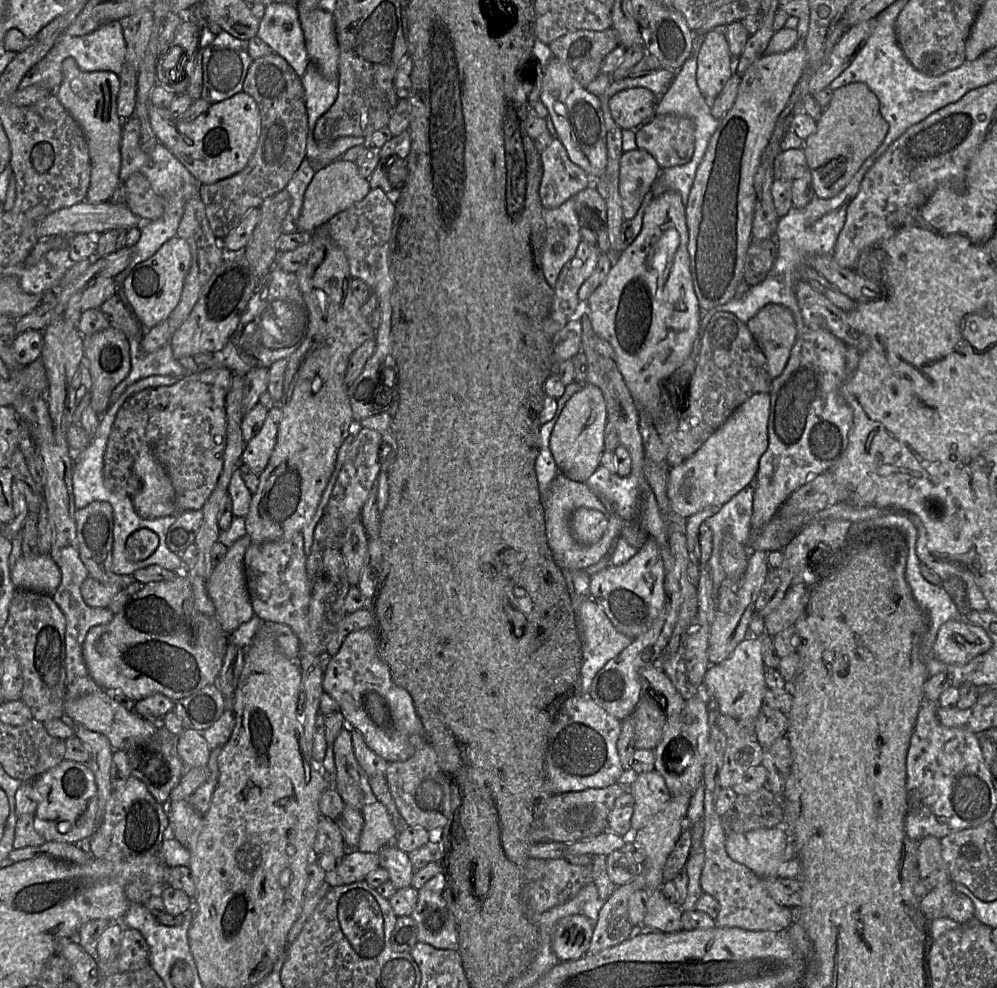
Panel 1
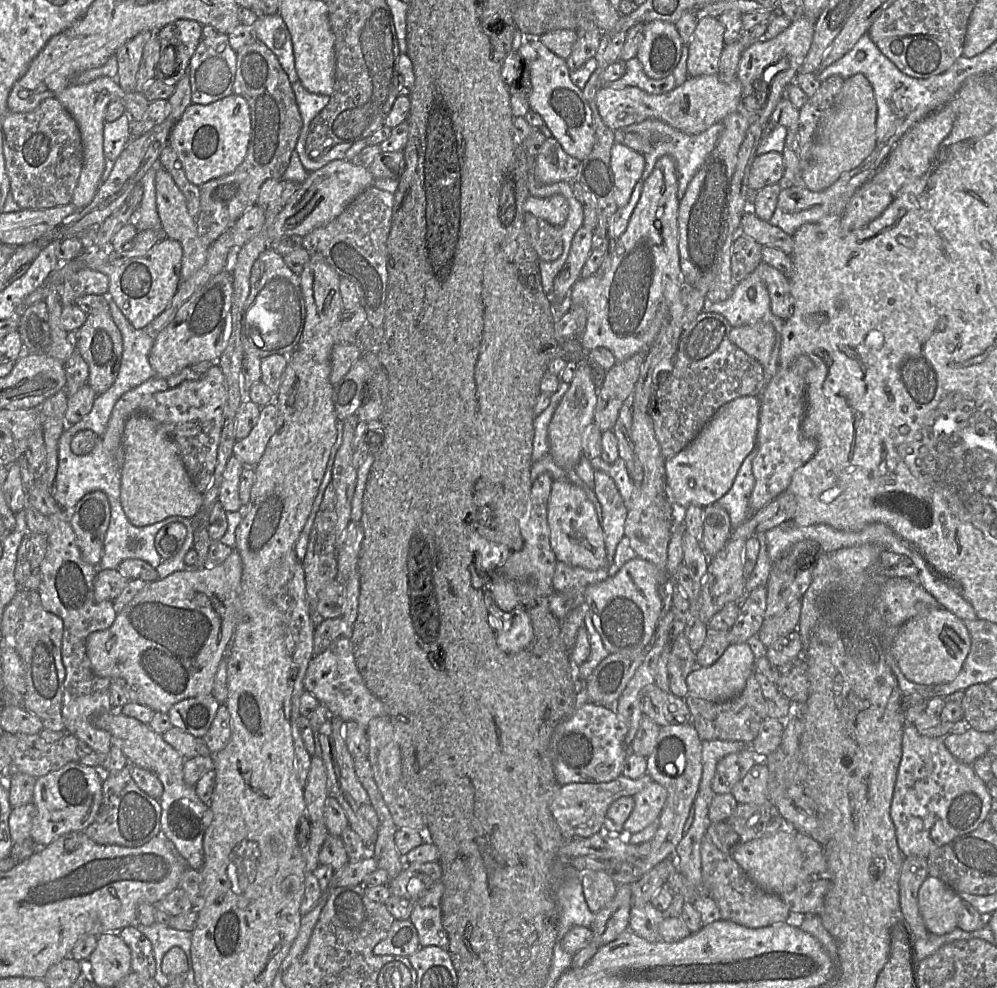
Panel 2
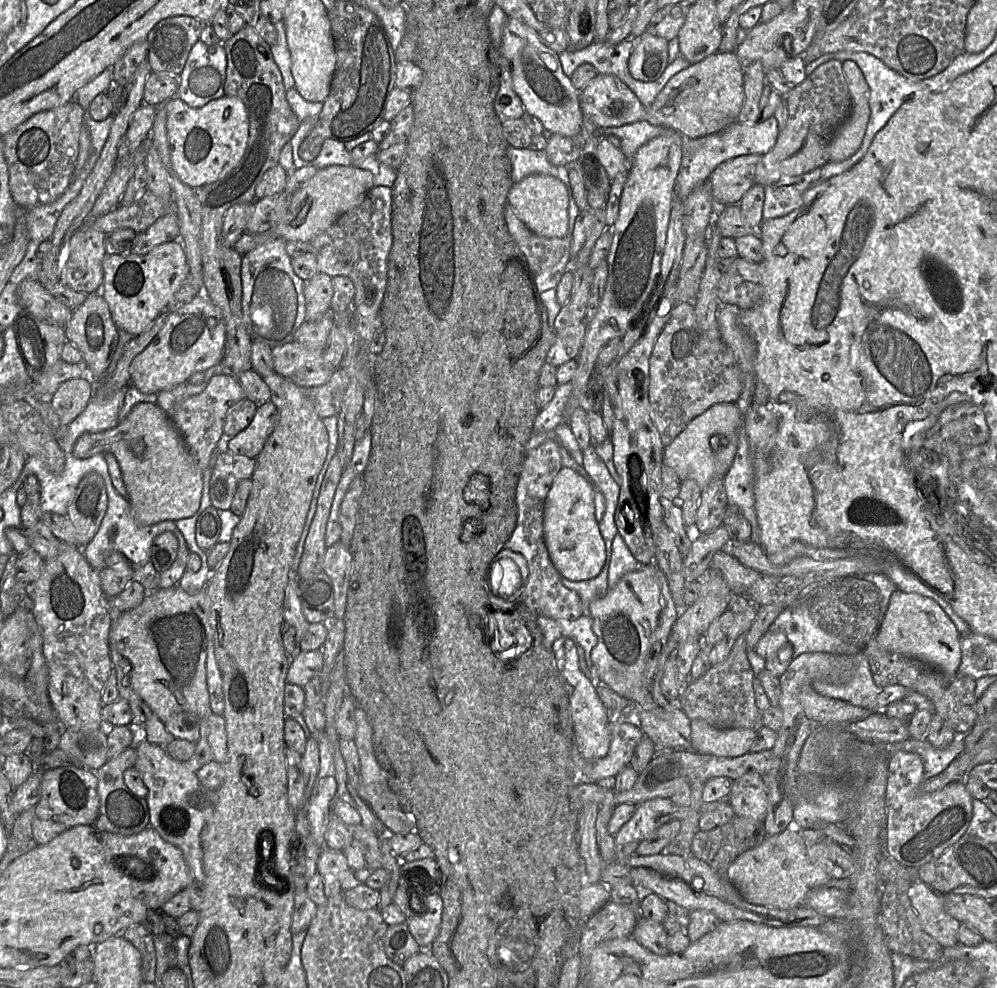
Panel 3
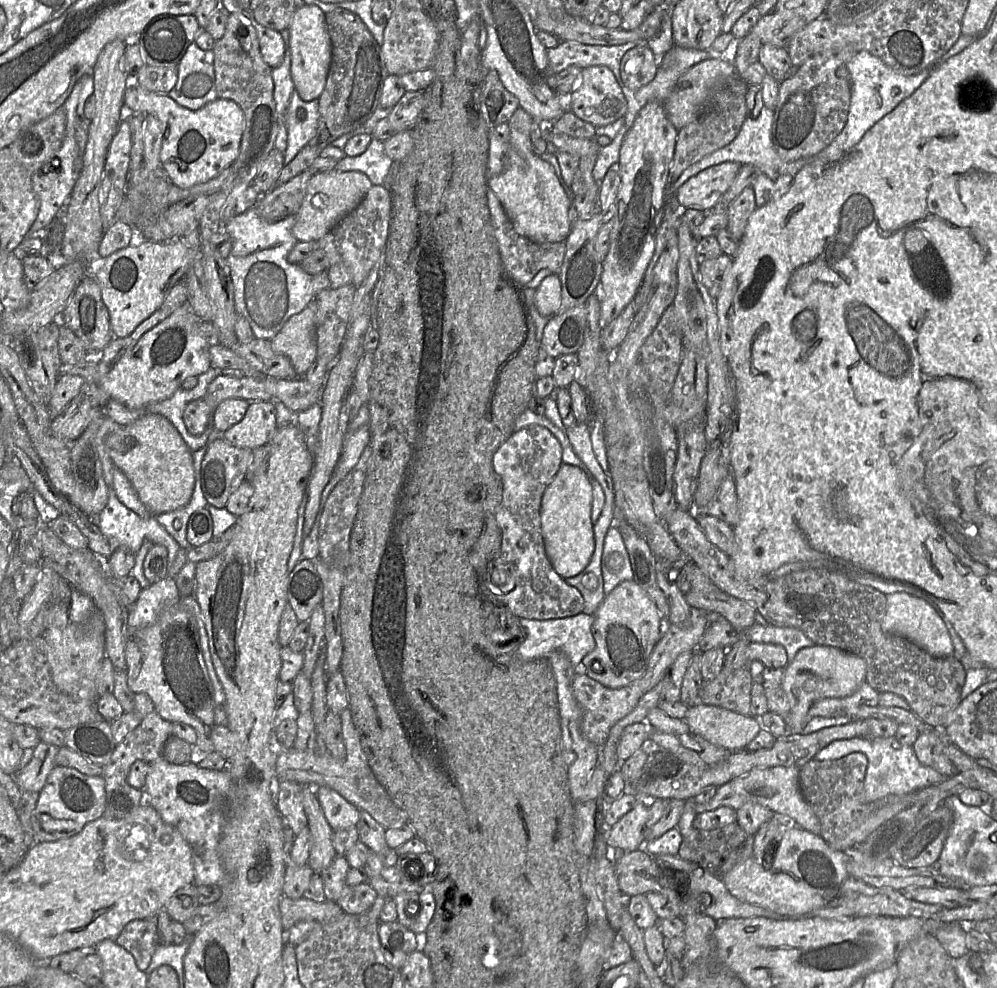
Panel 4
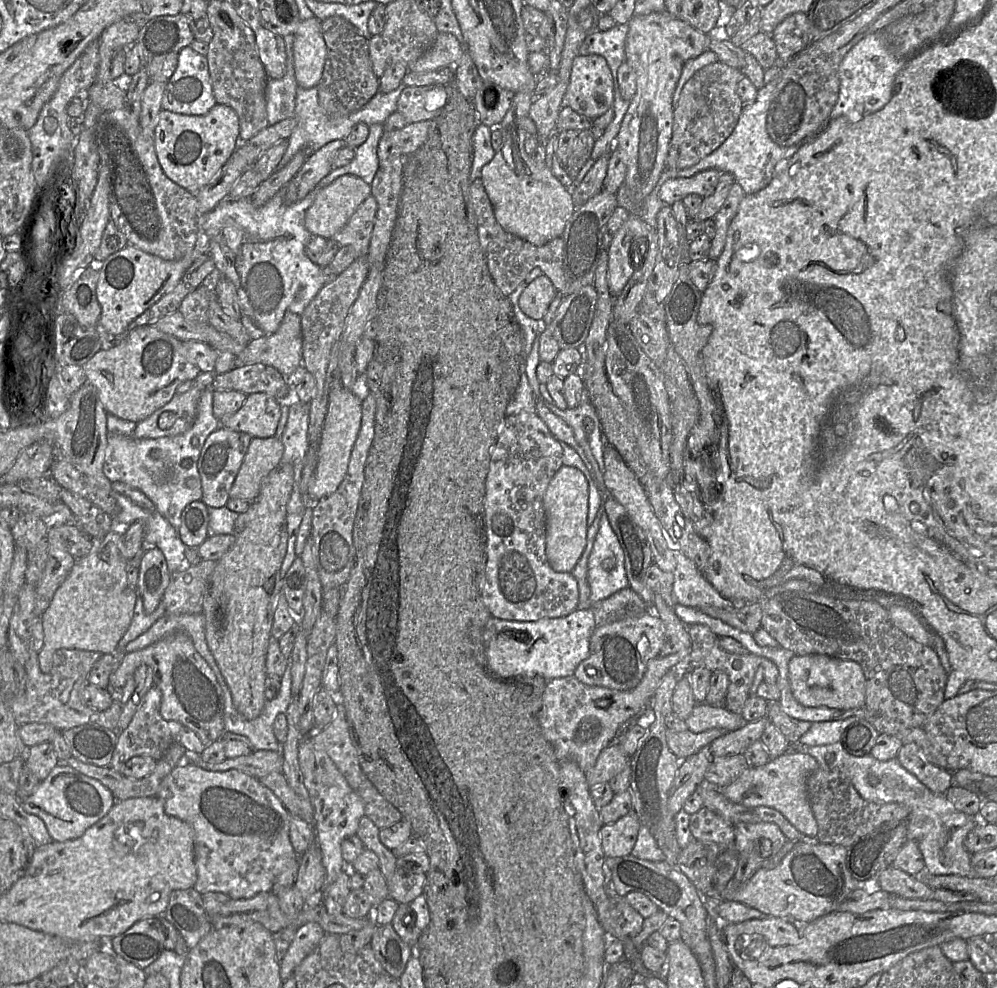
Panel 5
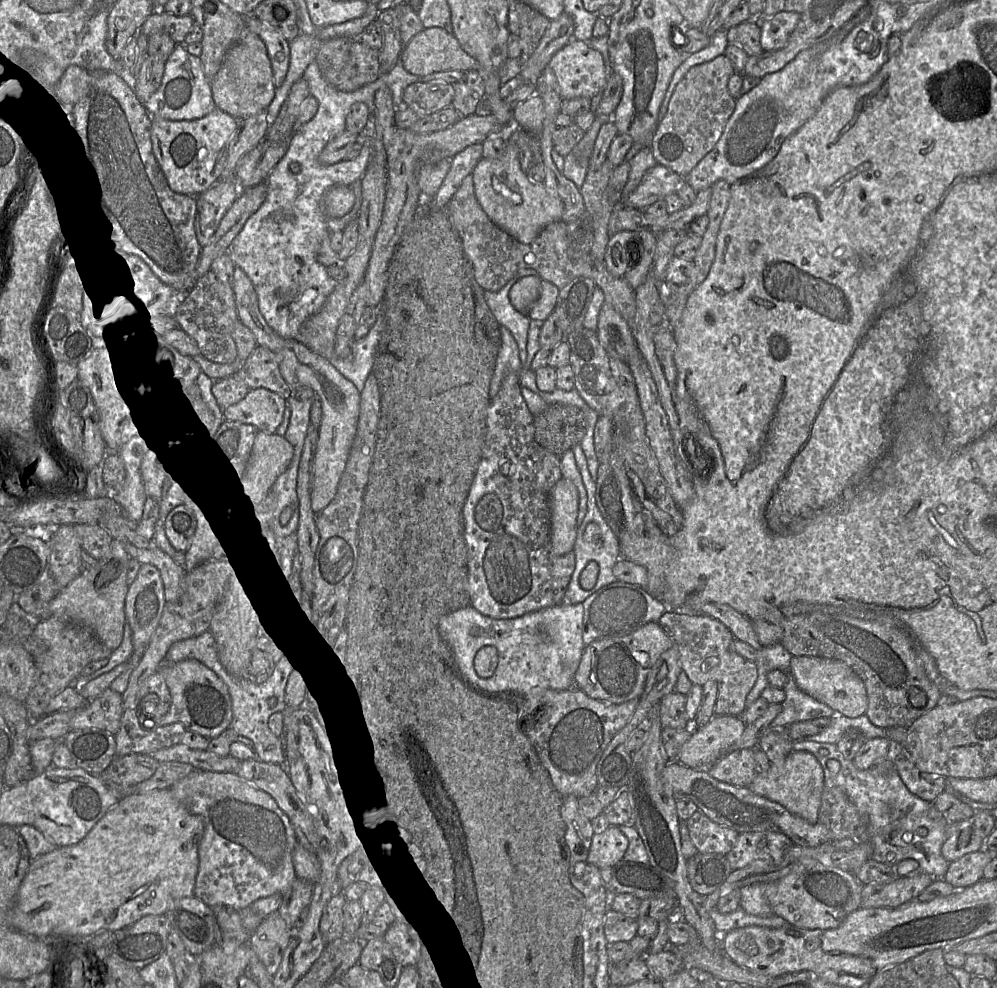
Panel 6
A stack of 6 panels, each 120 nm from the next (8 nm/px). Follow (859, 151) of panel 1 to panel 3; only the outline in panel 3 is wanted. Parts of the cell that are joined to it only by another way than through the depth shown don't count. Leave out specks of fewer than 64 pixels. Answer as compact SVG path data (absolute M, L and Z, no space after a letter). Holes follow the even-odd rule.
M851 60L843 62L843 71L852 100L849 118L841 125L830 147L828 161L840 162L860 148L869 122L870 88L859 66Z

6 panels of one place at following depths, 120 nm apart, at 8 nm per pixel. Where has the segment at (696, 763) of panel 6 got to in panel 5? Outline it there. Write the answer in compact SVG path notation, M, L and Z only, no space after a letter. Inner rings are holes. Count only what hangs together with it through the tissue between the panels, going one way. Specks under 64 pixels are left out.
M667 728L666 740L669 749L681 761L698 753L703 747L712 741L728 733L724 729L713 728L701 733L693 733L689 730L674 732Z

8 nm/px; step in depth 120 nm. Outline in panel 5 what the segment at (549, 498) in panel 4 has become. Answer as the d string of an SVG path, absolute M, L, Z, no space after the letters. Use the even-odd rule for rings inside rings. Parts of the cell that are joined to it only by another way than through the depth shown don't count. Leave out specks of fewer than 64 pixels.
M561 466L543 497L546 531L546 557L556 572L572 572L587 544L589 485L585 475L574 467Z

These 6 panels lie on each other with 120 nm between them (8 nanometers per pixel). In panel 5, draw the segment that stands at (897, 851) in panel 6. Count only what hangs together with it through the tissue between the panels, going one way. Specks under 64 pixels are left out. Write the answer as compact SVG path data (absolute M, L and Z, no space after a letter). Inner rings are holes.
M841 741L828 745L820 745L813 747L801 746L802 749L812 757L814 757L819 768L824 771L838 769L846 772L859 794L868 801L876 803L899 803L910 808L910 814L906 818L907 822L907 839L917 842L918 847L923 855L926 873L929 875L959 875L966 877L977 877L972 866L972 854L965 847L967 835L975 828L980 821L979 817L965 814L958 811L954 805L947 799L946 794L933 793L927 788L916 776L907 771L899 762L898 758L887 761L881 761L874 758L871 754L856 757L849 754Z

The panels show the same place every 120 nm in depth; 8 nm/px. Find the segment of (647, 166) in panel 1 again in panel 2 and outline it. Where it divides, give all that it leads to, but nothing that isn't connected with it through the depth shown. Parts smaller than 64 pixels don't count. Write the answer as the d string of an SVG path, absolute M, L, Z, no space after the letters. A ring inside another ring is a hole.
M615 142L611 148L611 167L616 204L618 208L622 208L629 202L635 185L642 179L645 158L643 154Z

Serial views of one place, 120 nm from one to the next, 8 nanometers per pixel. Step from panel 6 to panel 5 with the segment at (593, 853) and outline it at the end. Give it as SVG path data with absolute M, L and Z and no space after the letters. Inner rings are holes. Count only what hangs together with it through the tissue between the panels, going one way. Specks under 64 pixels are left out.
M634 810L617 822L602 825L599 837L605 857L615 858L631 854L641 823Z

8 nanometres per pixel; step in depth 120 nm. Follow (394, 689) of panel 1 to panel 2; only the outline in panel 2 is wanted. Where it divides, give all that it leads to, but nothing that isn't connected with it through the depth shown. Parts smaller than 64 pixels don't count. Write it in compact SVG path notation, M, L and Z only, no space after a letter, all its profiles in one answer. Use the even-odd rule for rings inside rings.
M348 637L338 638L324 652L311 659L304 677L304 688L344 722L355 721L366 728L373 718L386 715L383 703L367 688L357 668Z

